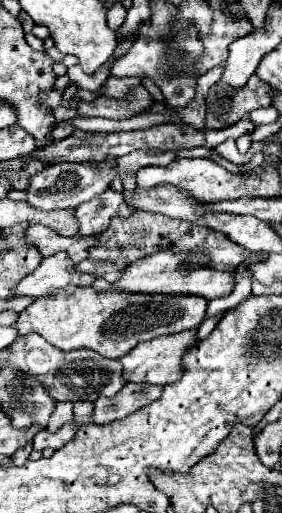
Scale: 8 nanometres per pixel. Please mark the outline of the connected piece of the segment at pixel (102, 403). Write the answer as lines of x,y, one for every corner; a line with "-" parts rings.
125,384
113,398
101,396
95,402
91,424
109,424
129,416
131,412
155,402
161,396
161,386
155,384

